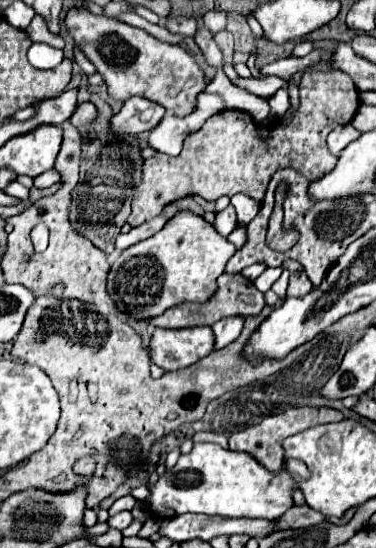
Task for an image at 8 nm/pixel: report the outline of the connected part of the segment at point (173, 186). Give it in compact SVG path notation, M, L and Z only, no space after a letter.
M306 70L300 82L300 104L298 108L290 108L290 114L284 114L280 120L276 120L272 124L270 130L270 138L262 138L258 124L252 120L252 116L248 112L240 112L240 110L224 110L216 116L212 116L202 130L194 132L194 136L186 138L184 150L180 152L180 156L176 158L168 158L162 154L156 154L148 160L142 162L142 182L136 186L134 196L132 196L132 214L128 216L128 224L140 226L142 222L158 216L164 206L186 198L186 196L202 196L204 200L218 200L220 196L234 196L238 192L262 202L264 194L266 194L266 184L270 182L270 176L284 166L292 166L298 168L298 172L302 172L310 182L322 178L324 174L332 172L338 156L334 156L328 146L326 146L326 136L334 130L336 124L348 124L356 110L358 110L360 102L358 102L358 92L354 88L354 82L350 80L350 76L346 76L344 72L318 72L318 70Z

